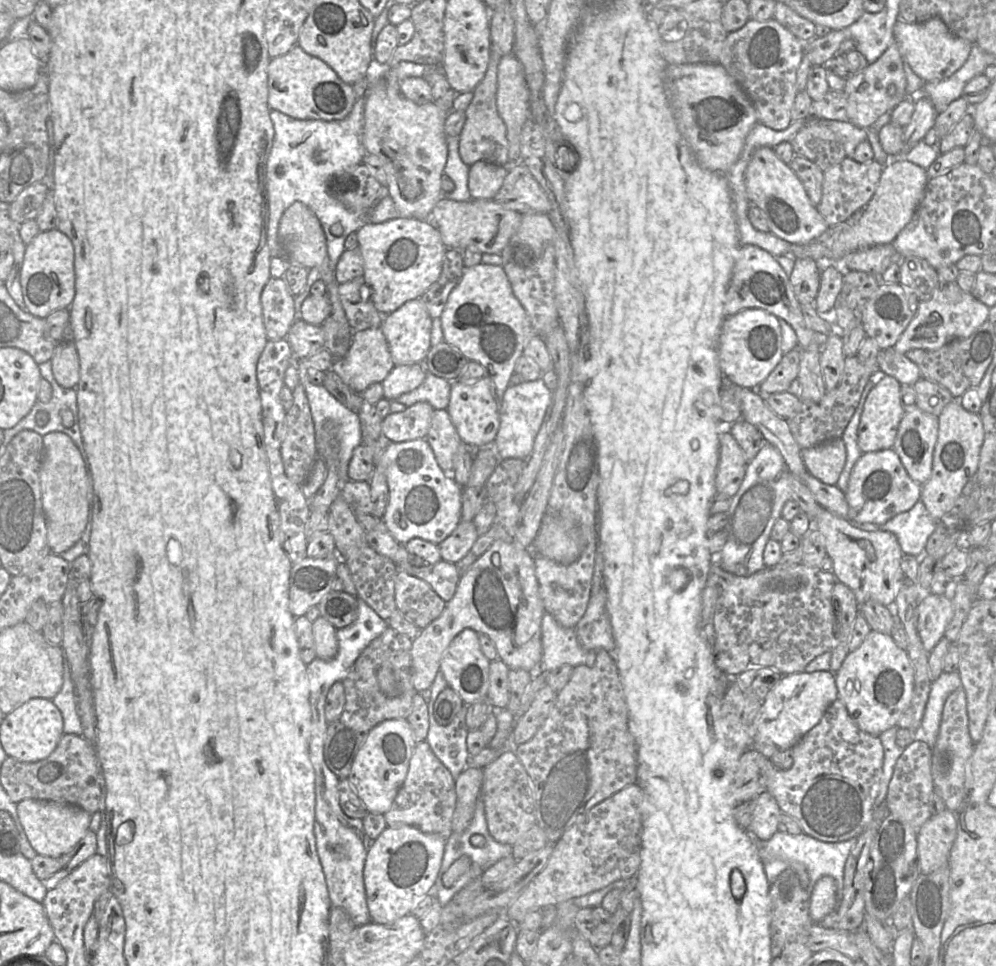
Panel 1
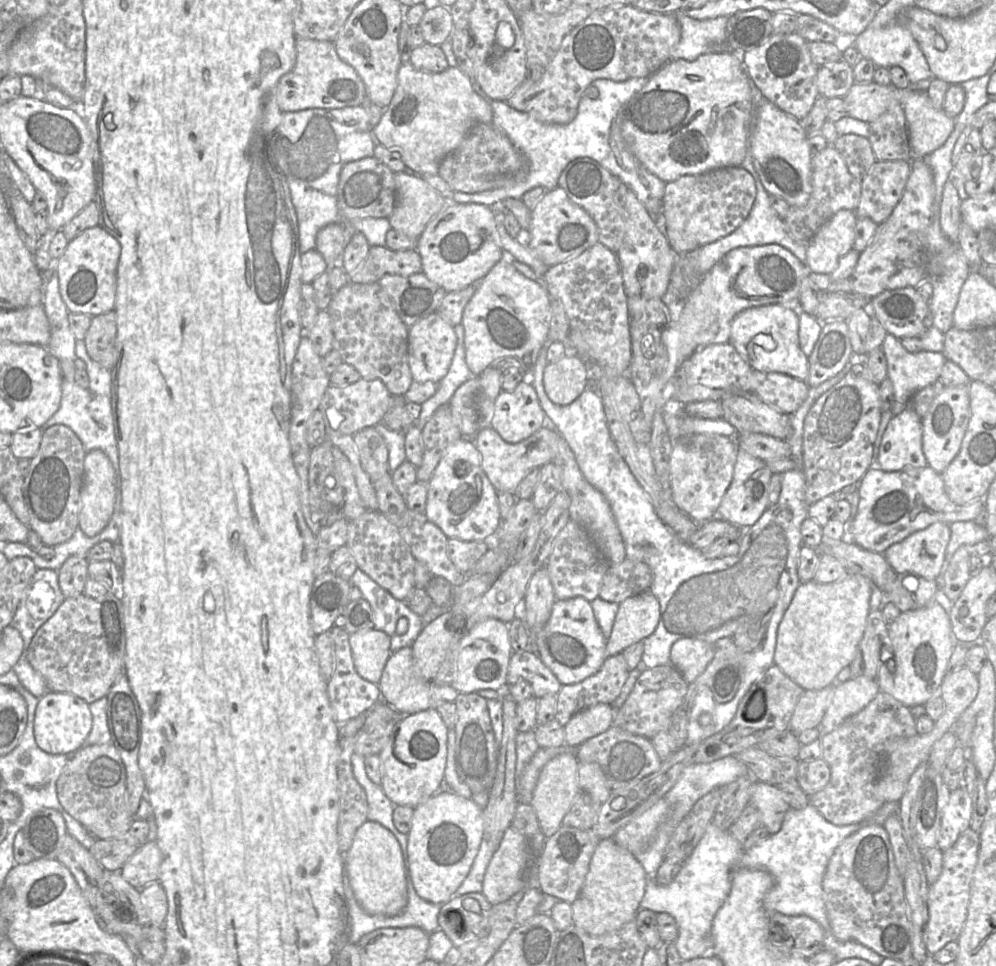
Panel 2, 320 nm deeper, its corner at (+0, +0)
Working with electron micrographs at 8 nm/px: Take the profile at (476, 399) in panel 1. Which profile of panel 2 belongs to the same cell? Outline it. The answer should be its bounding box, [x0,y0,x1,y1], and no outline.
[490,380,548,443]

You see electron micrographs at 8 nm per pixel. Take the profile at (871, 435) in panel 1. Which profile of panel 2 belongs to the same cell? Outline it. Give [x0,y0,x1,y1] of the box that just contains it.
[877,407,928,471]

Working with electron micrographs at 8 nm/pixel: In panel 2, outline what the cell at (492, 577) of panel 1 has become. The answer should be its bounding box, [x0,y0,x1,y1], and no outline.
[536,597,607,685]

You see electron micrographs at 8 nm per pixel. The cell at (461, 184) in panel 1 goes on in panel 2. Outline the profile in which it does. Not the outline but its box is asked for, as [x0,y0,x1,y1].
[450,80,666,234]

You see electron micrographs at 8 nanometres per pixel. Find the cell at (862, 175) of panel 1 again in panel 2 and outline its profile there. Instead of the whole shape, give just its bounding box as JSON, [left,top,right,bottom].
[855,160,911,224]

